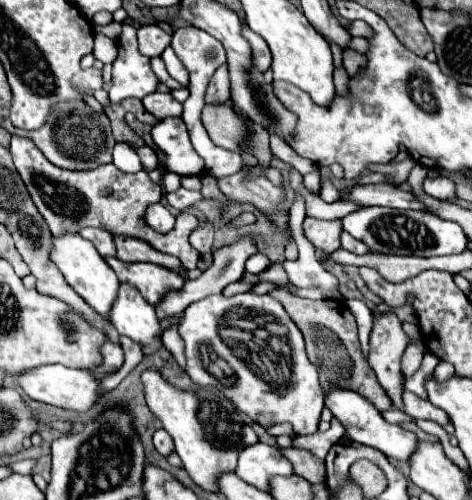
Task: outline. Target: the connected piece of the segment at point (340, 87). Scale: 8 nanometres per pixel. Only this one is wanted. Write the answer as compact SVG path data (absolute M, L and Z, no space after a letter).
M335 68L335 72L333 72L333 82L335 82L335 90L337 90L337 94L345 94L345 86L347 86L347 82L349 82L349 74L345 72L345 68Z

